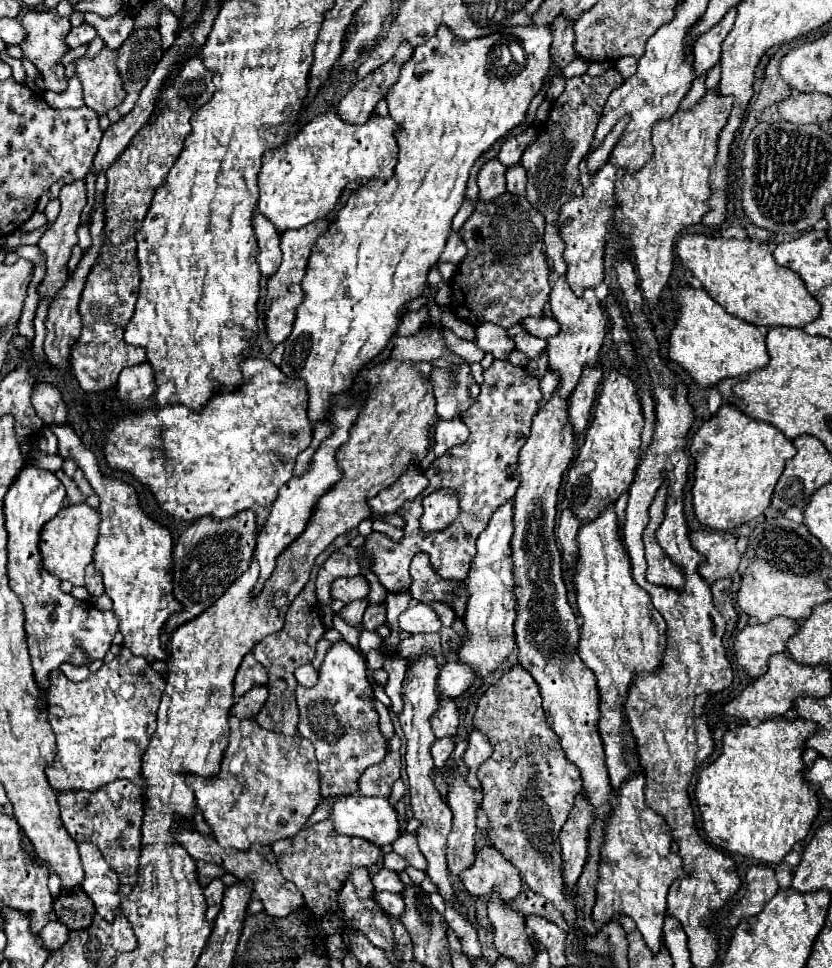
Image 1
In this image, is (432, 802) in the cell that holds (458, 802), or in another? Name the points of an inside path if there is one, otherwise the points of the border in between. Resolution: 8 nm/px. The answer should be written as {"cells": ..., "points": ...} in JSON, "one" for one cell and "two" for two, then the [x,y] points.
{"cells":"two","points":[[446,802],[453,815],[452,830],[448,835],[446,845],[448,871],[452,877]]}

